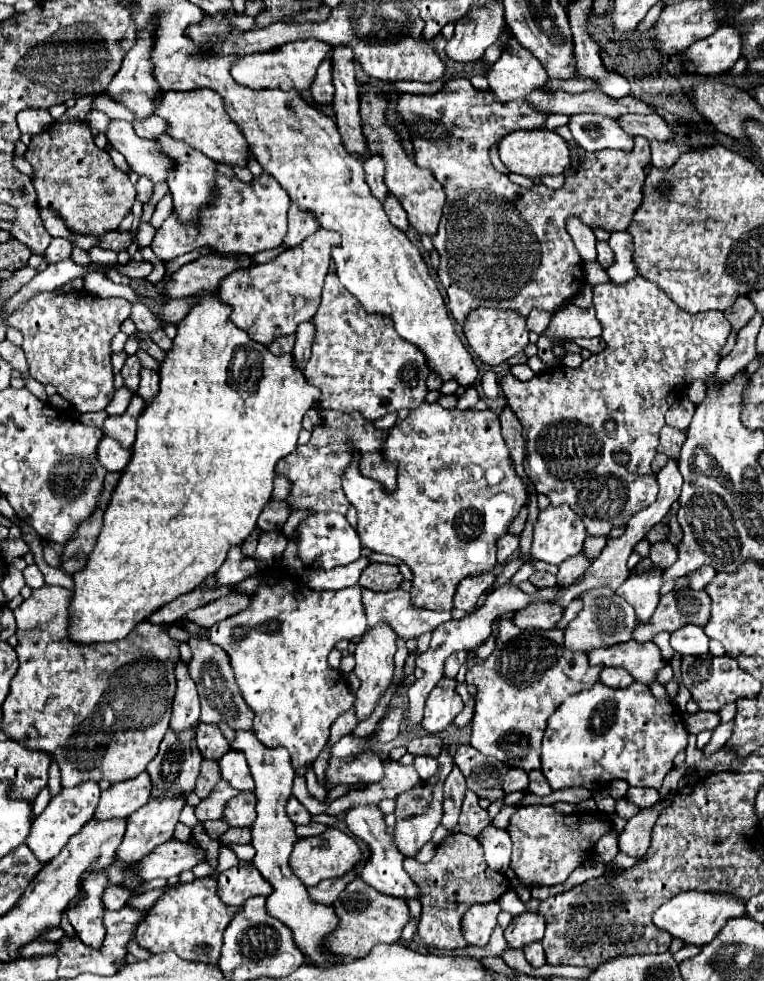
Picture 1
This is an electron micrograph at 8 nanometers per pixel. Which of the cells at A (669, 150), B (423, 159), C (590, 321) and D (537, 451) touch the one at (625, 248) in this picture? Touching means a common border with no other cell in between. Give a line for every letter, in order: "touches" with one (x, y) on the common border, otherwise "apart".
A: apart
B: touches (619, 230)
C: apart
D: touches (624, 283)

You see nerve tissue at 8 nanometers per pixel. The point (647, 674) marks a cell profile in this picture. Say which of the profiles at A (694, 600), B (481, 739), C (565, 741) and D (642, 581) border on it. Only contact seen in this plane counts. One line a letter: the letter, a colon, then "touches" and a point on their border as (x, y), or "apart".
A: touches (640, 642)
B: touches (589, 662)
C: touches (641, 683)
D: apart

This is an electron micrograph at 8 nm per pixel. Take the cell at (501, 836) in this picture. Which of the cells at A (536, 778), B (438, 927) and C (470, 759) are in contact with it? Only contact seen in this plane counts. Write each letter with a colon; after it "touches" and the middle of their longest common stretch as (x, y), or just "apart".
A: apart
B: touches (487, 863)
C: apart

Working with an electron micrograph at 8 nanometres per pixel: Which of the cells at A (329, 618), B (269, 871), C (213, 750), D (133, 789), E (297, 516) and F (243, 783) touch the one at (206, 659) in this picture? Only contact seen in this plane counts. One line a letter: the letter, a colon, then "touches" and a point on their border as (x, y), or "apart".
A: touches (234, 677)
B: touches (244, 729)
C: touches (207, 723)
D: apart
E: apart
F: apart

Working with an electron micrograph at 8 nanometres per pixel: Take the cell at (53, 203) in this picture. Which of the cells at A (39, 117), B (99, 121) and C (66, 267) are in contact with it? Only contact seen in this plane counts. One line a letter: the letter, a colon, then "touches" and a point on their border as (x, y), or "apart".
A: touches (43, 131)
B: touches (88, 125)
C: apart

